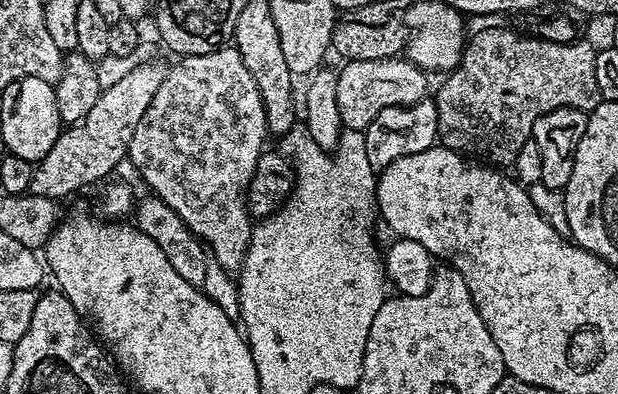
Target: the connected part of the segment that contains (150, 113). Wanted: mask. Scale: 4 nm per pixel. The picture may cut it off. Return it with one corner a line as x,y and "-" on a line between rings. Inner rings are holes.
225,44
214,52
190,54
181,57
177,62
180,62
177,66
169,65
167,67
165,79
159,85
158,92
154,93
154,98
150,101
149,108
143,113
142,120
139,121
138,128
134,131
134,138
130,142
127,161
129,163
132,162
133,168
140,173
141,180
149,186
148,190
169,205
185,222
186,228
192,234
195,234
201,243
206,244
215,262
223,270
236,272
239,271
240,265
244,263
244,253
250,244
250,236
254,225
253,219
248,212
244,194
248,191
248,184
256,171
262,147
265,145
265,143
263,144
264,138
266,139
269,135
268,114
264,111
264,98
259,94
258,84
254,82
254,77
250,74
249,69
246,68
246,65
243,64
242,56
235,45

